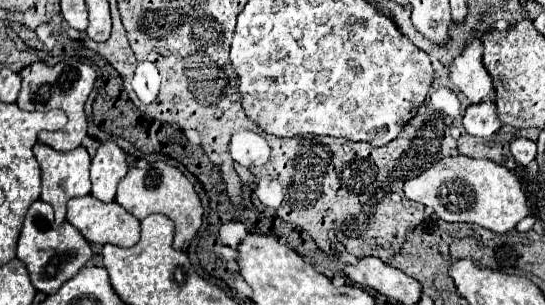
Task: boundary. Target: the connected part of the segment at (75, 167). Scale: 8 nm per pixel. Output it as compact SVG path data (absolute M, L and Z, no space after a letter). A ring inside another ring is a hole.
M37 143L33 147L33 153L39 161L39 167L41 167L41 183L43 183L43 189L41 189L41 199L47 201L53 209L55 209L55 223L63 223L65 221L65 211L67 211L67 201L71 197L81 197L81 195L89 195L91 191L91 181L89 181L89 153L85 147L77 147L73 151L55 151L51 149L49 145L43 145L43 143Z

